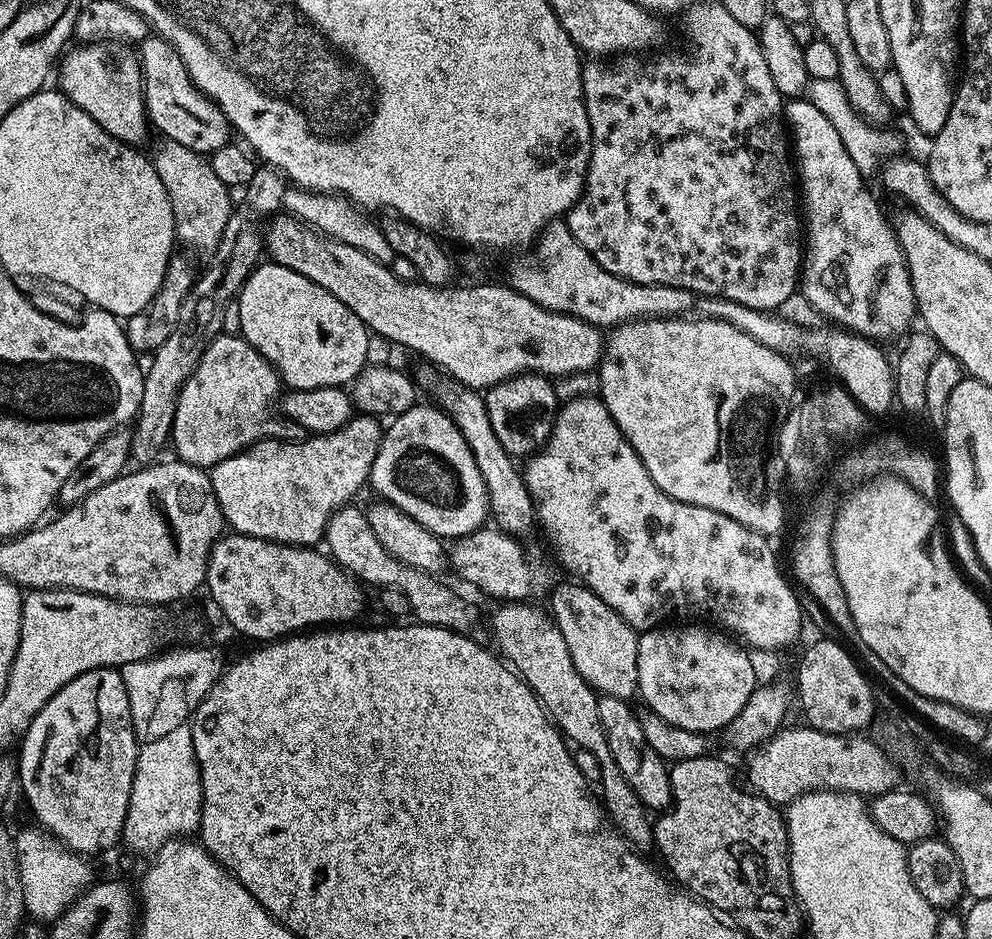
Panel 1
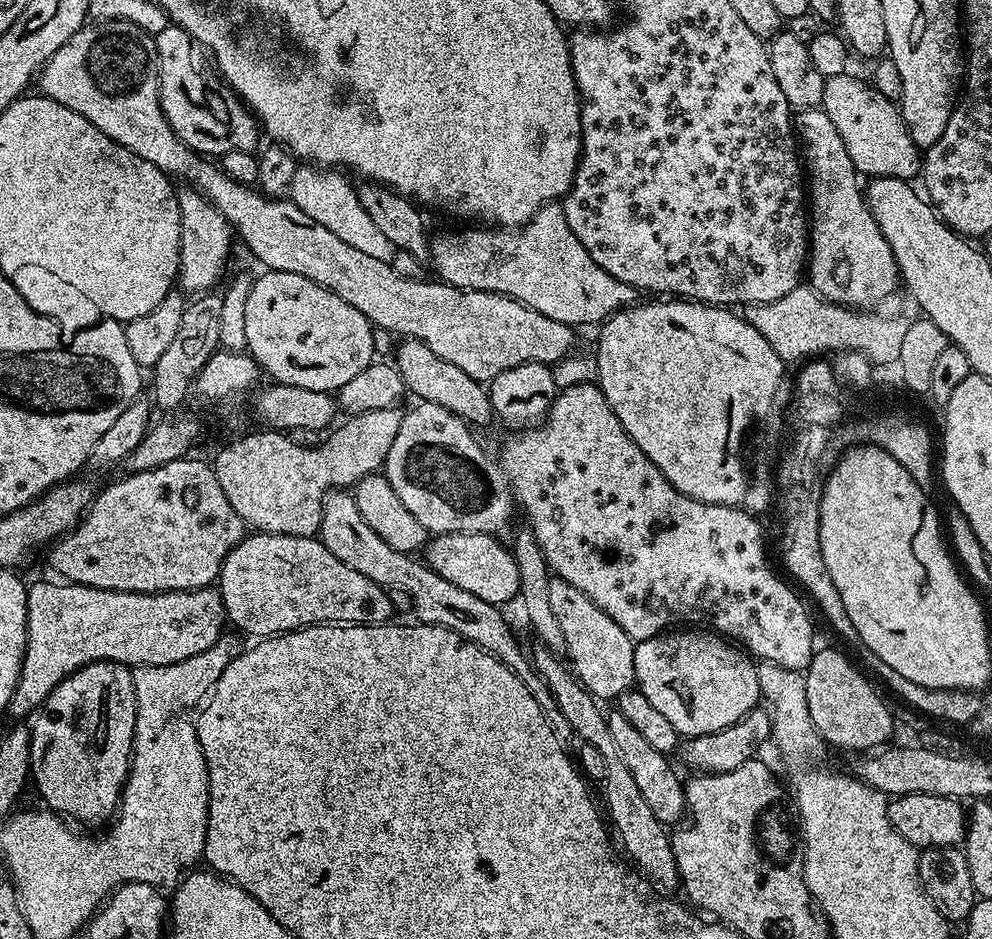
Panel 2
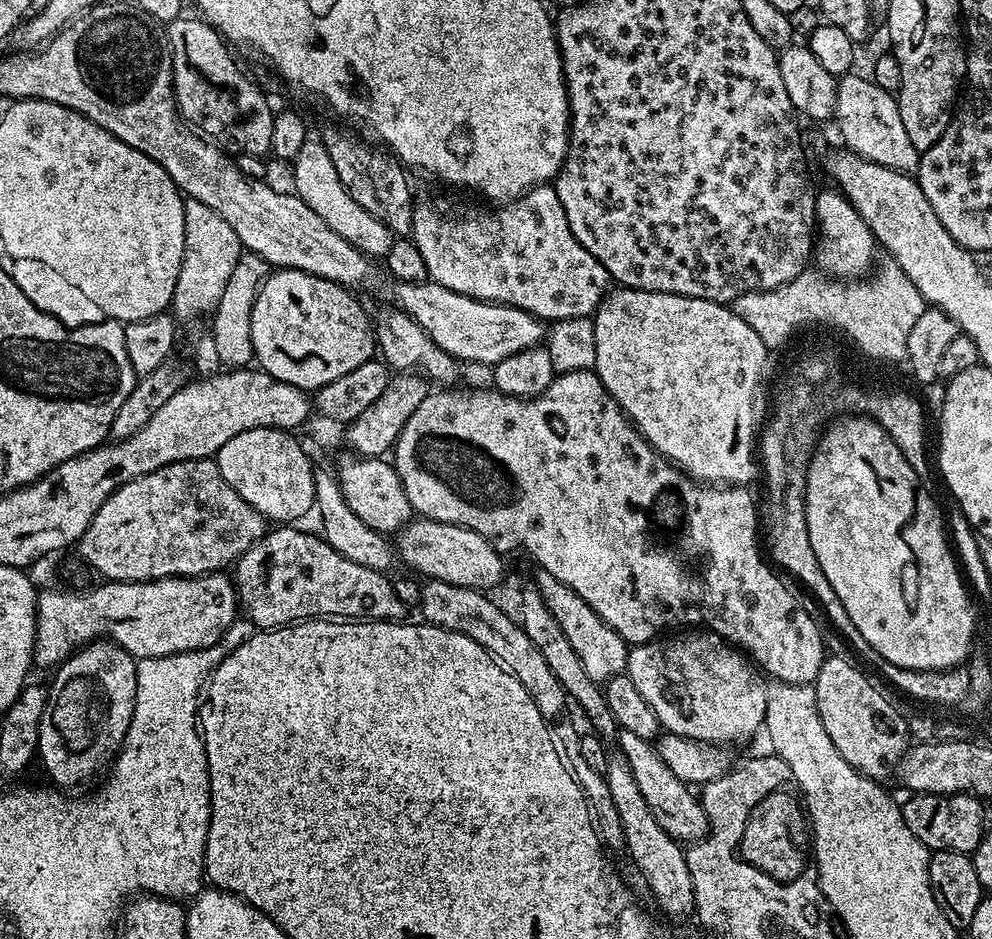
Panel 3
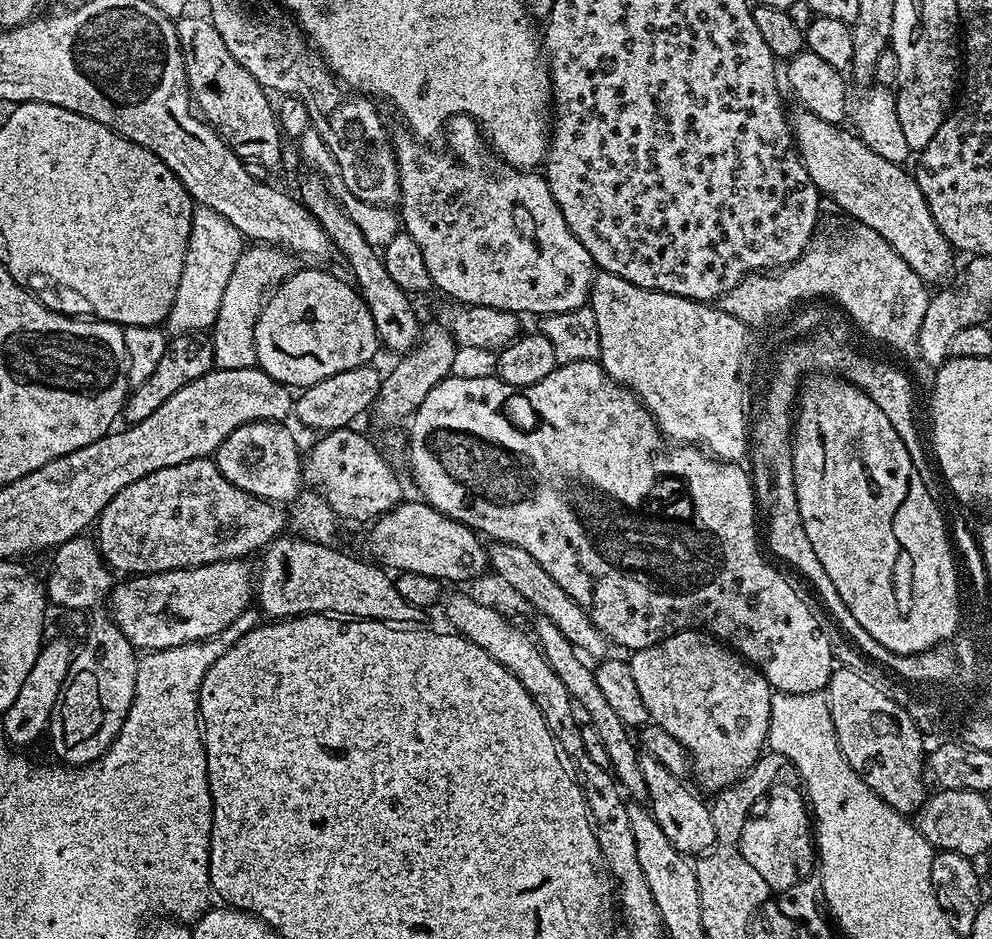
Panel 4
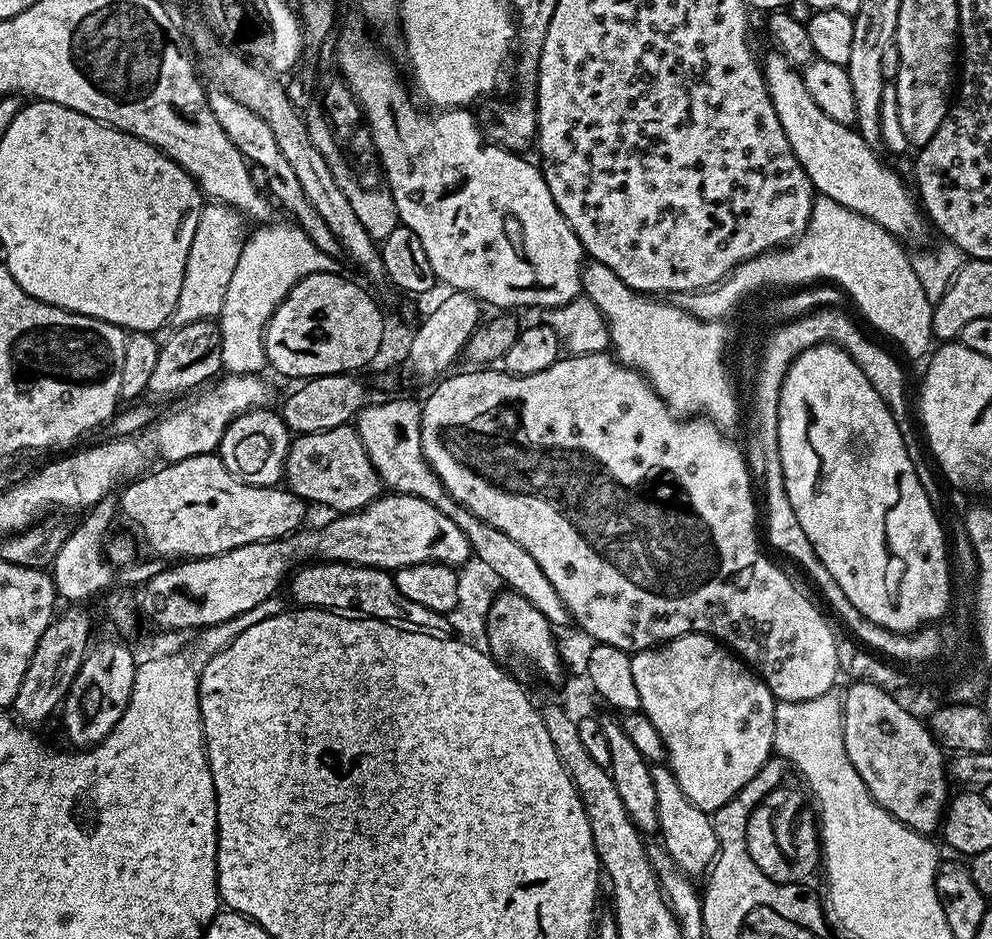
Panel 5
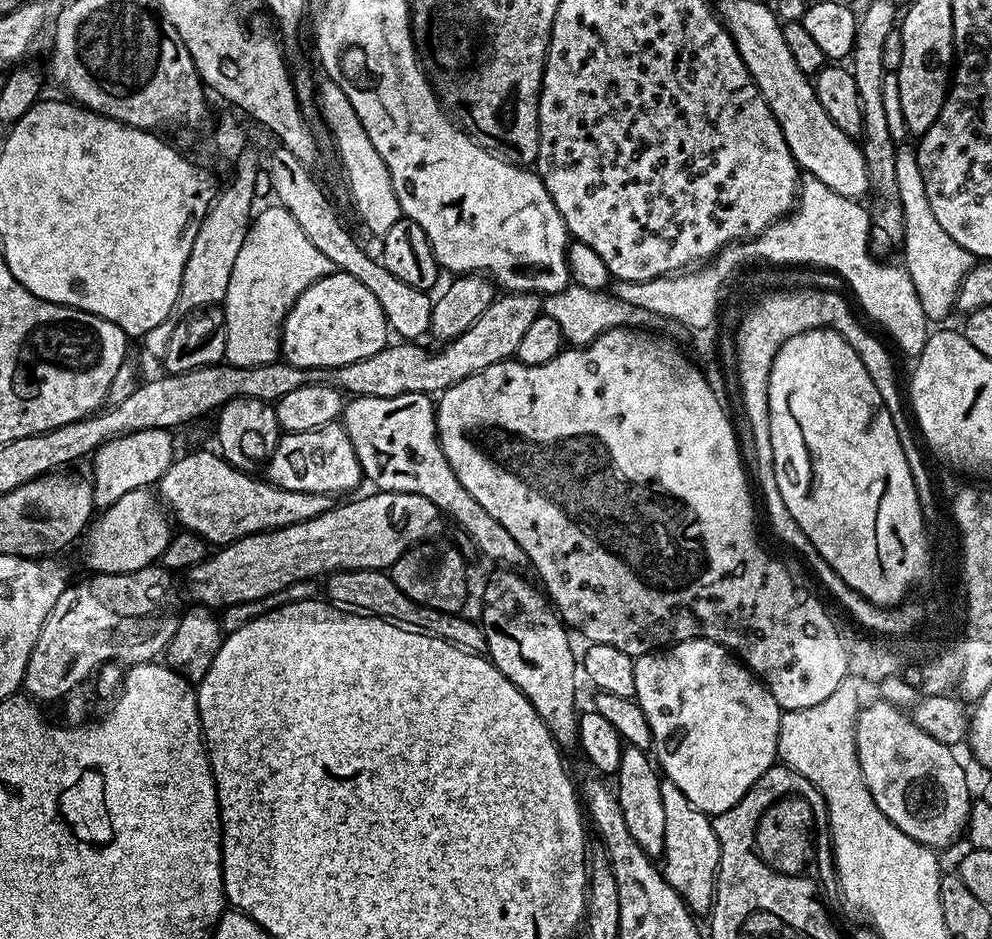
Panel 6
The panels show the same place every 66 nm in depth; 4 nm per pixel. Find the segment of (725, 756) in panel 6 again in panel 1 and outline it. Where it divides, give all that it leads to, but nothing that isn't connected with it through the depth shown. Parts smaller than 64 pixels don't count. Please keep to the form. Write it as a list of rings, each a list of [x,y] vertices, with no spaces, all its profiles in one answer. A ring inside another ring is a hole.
[[[684,622],[679,626],[661,626],[641,631],[638,636],[638,696],[649,704],[655,715],[683,730],[719,733],[728,727],[758,687],[748,652],[723,631]]]

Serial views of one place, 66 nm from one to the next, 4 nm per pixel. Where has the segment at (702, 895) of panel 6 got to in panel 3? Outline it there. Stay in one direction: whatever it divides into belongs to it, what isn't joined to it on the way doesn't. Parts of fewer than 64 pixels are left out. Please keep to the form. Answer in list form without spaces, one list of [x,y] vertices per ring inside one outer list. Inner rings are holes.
[[[621,728],[618,732],[619,744],[619,755],[623,756],[630,766],[634,782],[638,782],[638,790],[642,790],[646,806],[650,806],[650,814],[658,818],[658,826],[662,826],[666,834],[681,842],[703,840],[708,834],[708,819],[704,805],[701,804],[699,795],[689,785],[684,784],[682,778],[676,777],[670,766],[666,766],[666,762],[662,762],[662,758],[656,752],[655,743]]]

